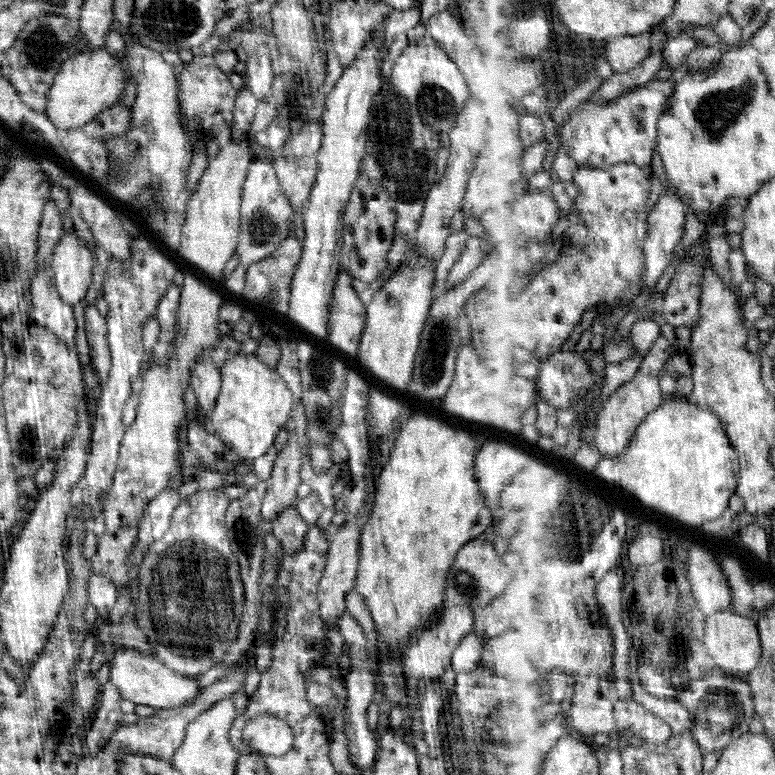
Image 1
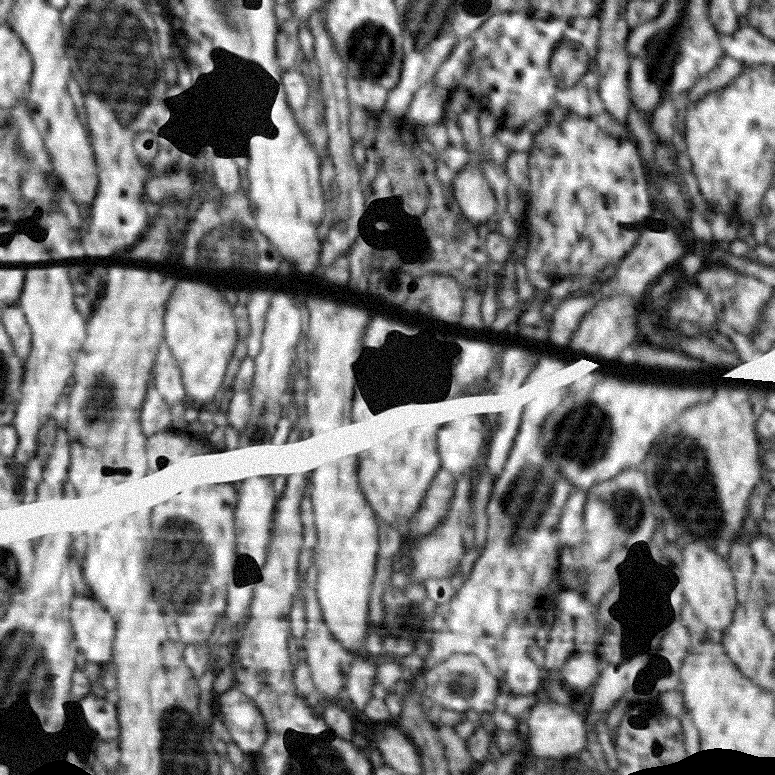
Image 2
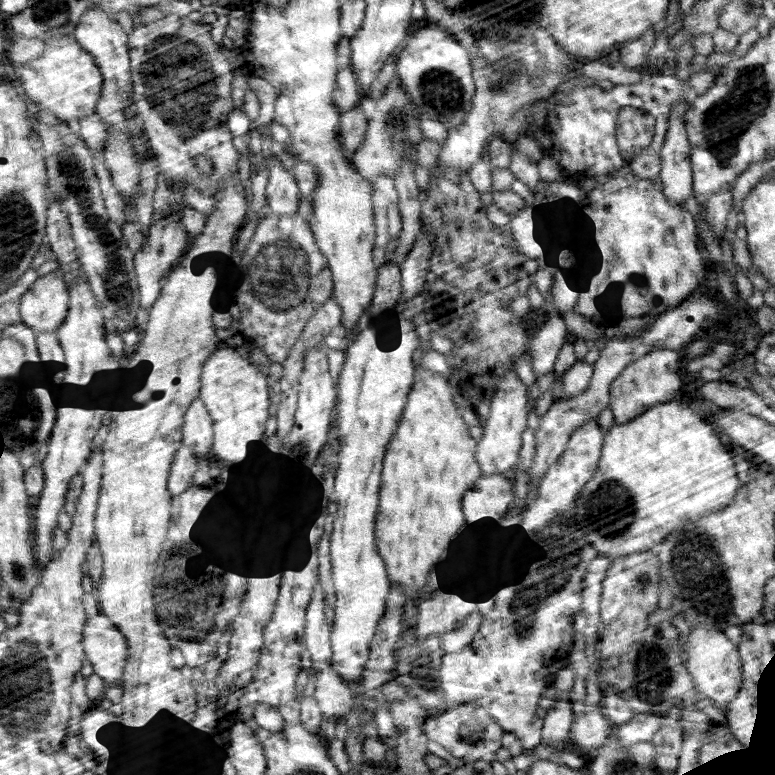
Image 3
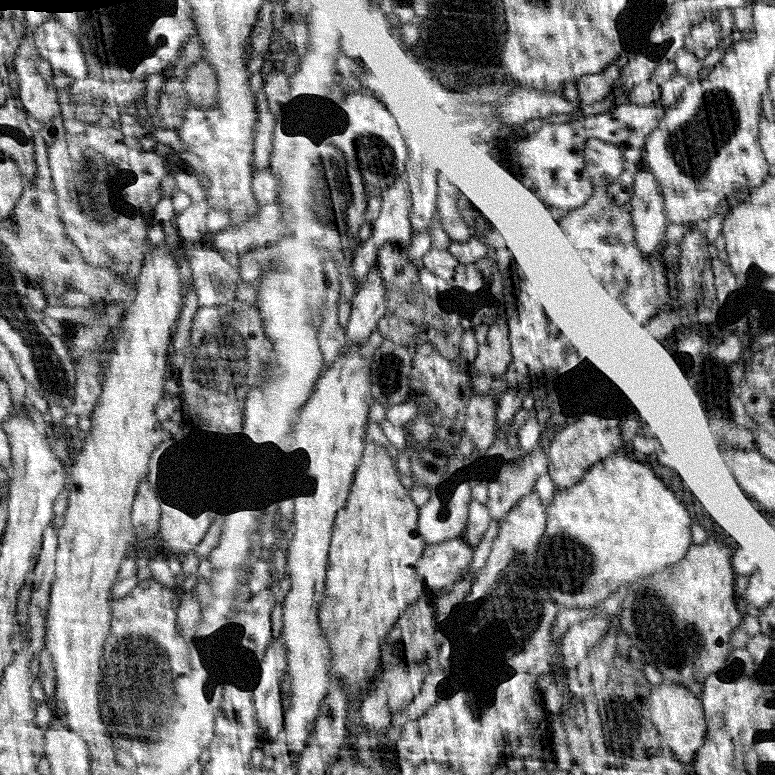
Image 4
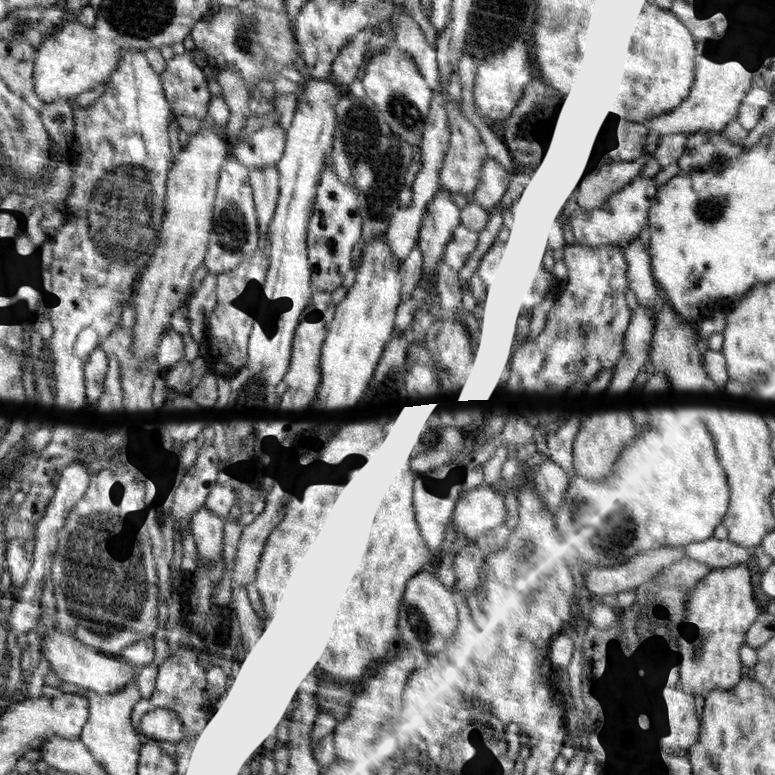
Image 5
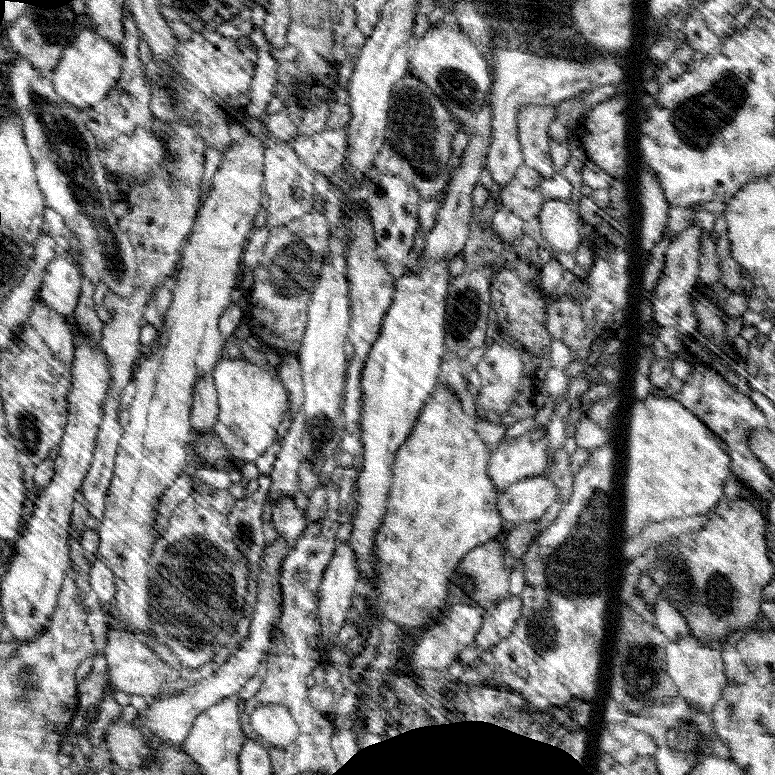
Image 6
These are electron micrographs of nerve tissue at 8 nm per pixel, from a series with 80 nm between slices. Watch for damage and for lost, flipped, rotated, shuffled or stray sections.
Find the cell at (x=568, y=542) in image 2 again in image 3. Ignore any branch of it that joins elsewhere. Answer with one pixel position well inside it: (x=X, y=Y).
(x=593, y=577)

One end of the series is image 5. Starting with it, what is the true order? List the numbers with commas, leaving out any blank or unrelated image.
5, 1, 6, 4, 3, 2

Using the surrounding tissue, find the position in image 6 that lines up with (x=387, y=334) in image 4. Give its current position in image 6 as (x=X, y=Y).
(x=462, y=272)

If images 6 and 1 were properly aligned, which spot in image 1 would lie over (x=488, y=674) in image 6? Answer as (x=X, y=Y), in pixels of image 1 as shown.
(x=480, y=672)

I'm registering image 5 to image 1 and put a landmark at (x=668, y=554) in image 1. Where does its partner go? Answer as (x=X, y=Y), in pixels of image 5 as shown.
(x=618, y=621)

